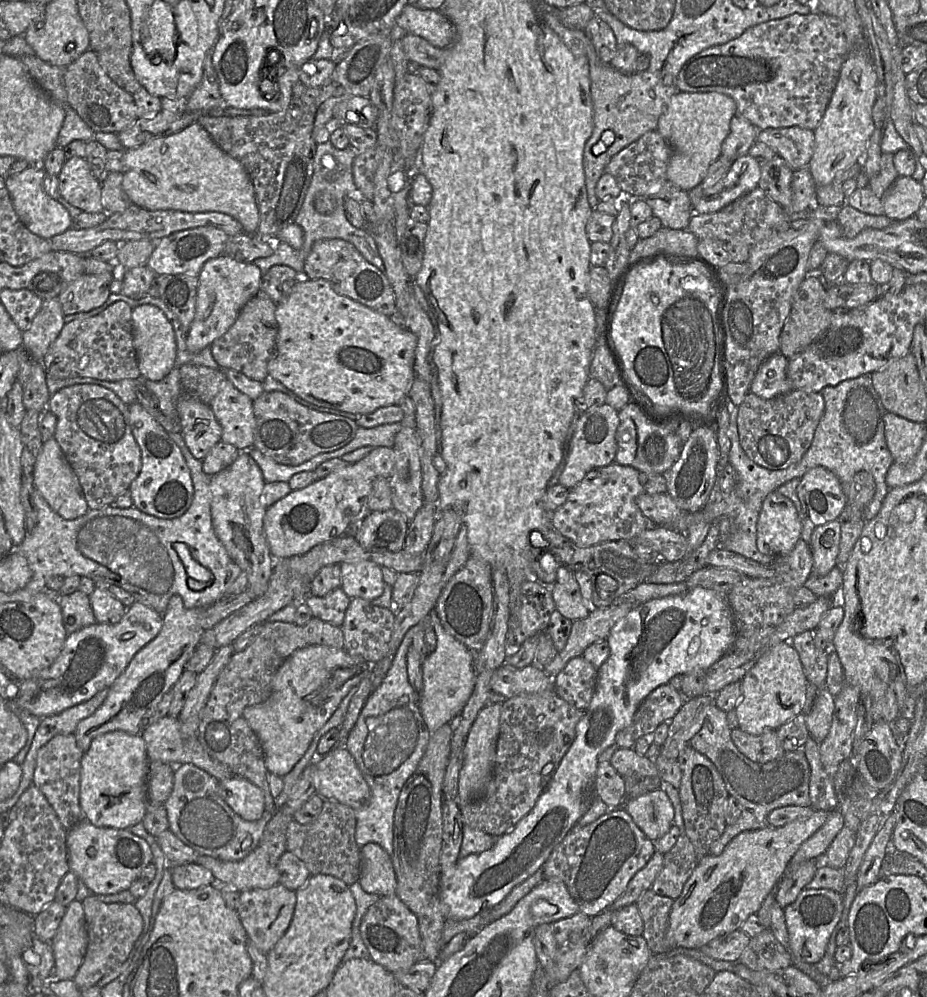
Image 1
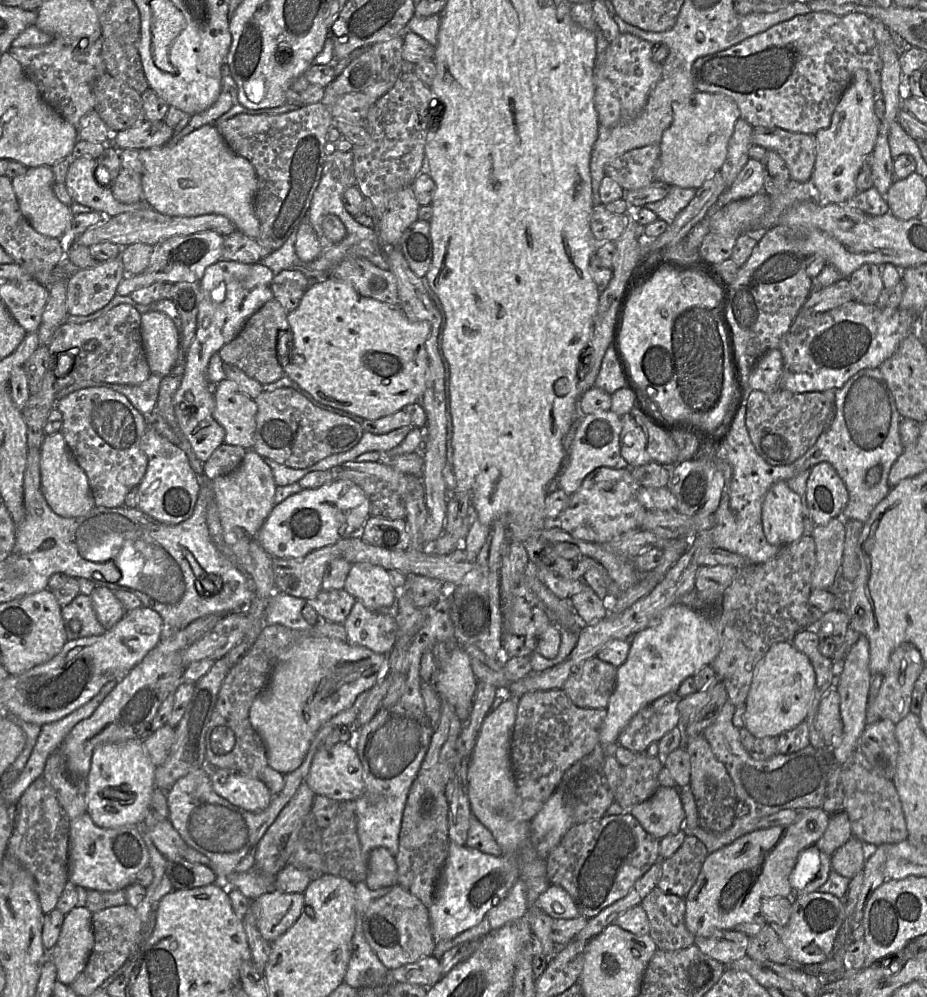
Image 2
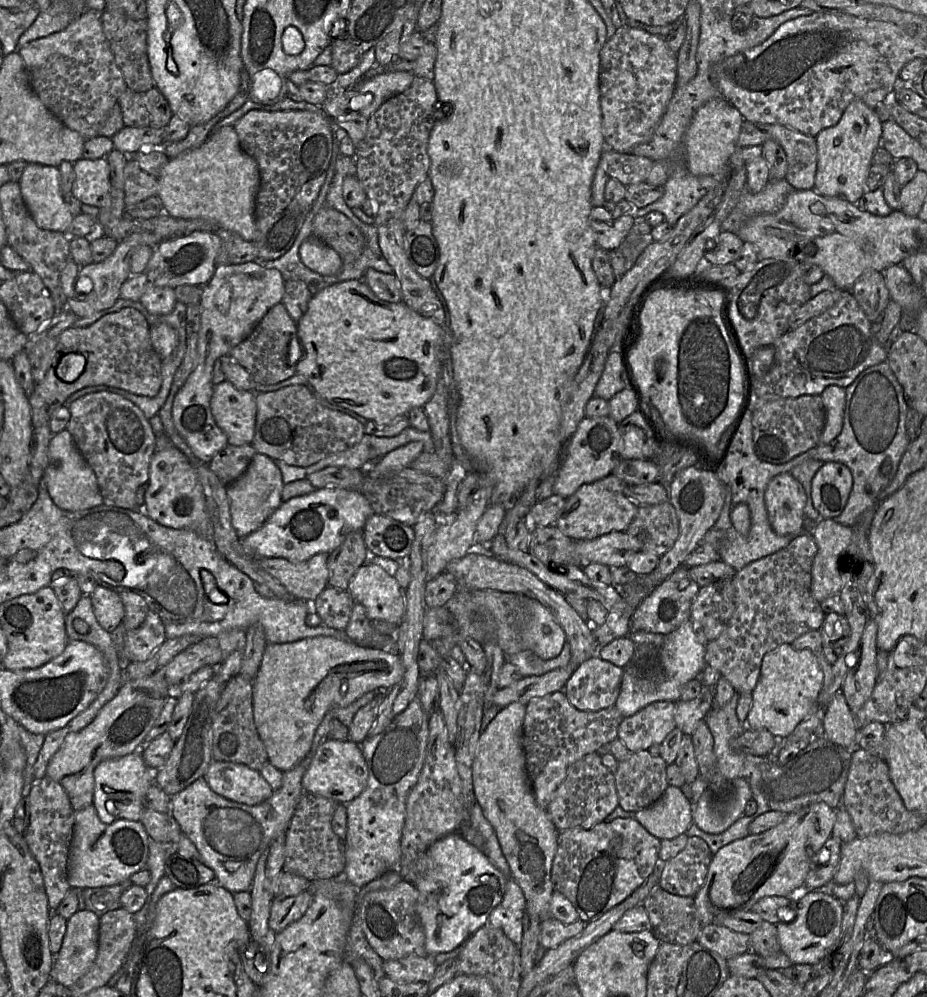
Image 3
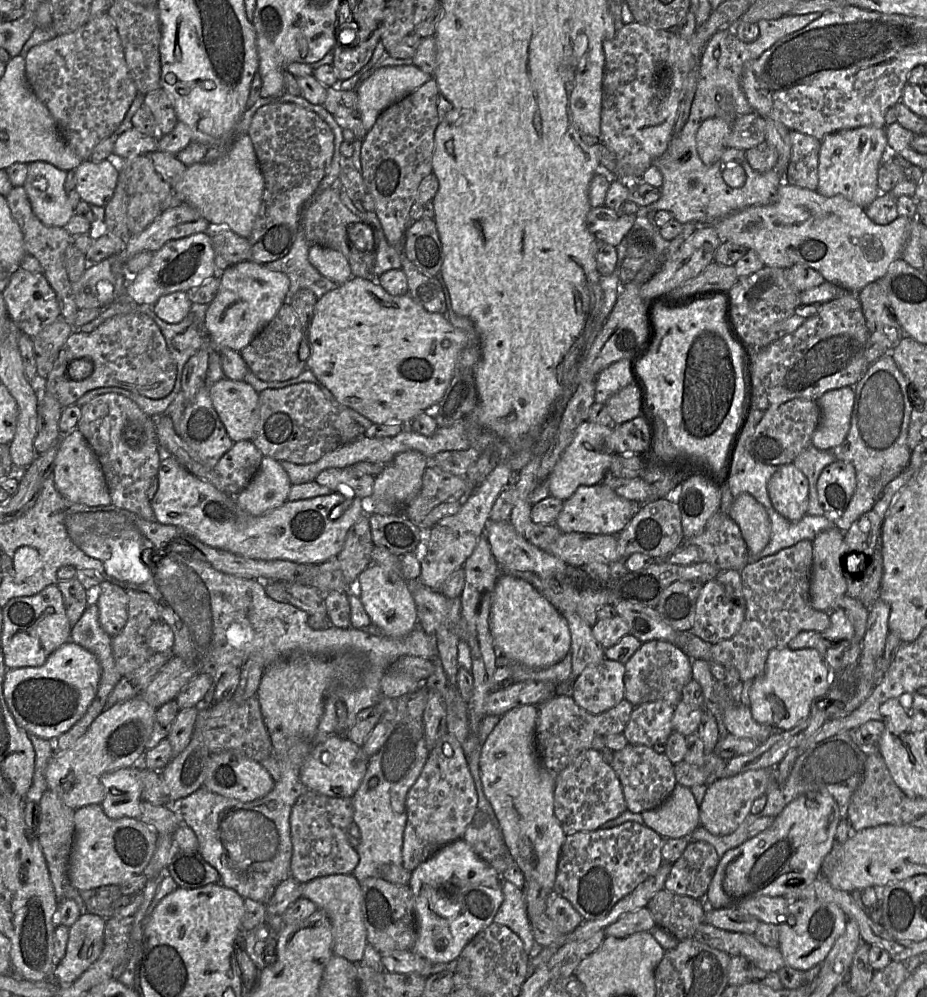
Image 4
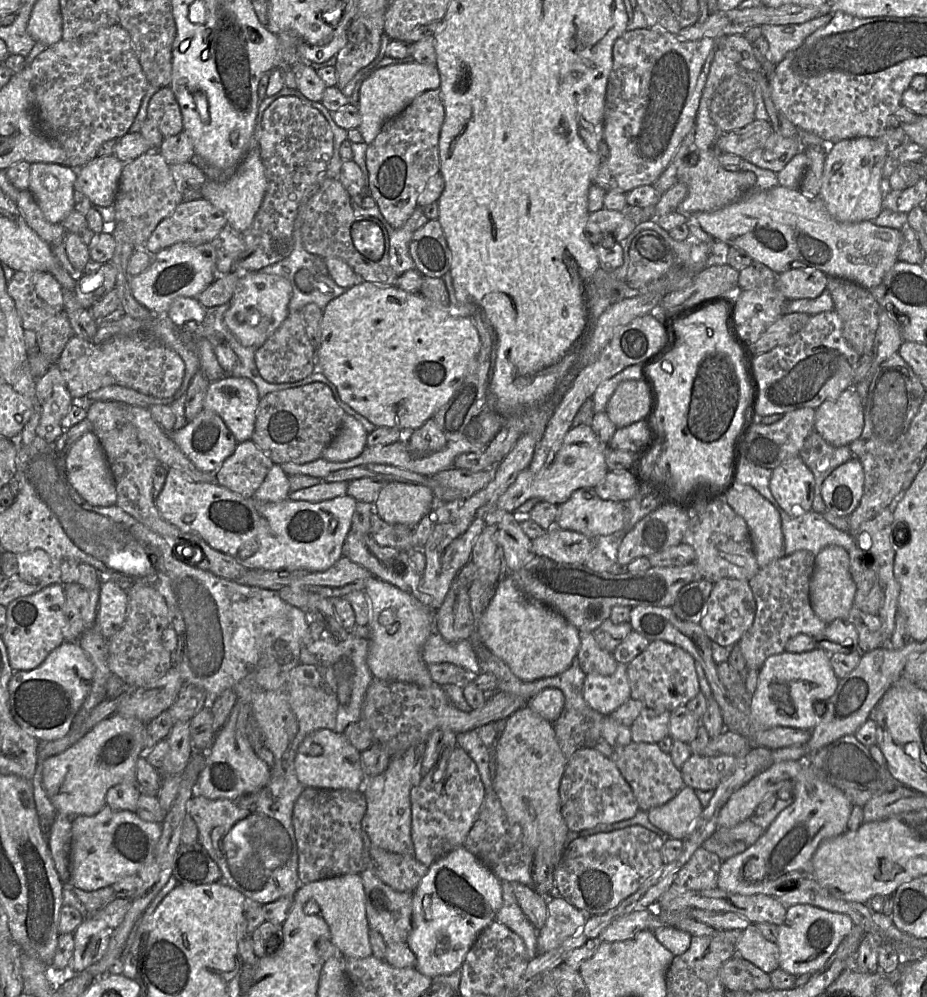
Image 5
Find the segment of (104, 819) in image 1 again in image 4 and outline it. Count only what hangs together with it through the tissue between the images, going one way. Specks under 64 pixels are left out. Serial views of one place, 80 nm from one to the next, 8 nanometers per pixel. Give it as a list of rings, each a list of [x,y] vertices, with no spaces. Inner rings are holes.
[[[143,765],[118,769],[101,777],[101,783],[104,787],[104,798],[100,805],[110,819],[122,817],[140,818],[140,766]]]

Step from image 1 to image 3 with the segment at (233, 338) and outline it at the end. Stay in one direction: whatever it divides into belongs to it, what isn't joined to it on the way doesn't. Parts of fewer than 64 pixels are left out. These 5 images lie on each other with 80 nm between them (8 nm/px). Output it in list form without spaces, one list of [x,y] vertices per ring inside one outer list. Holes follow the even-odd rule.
[[[277,303],[267,311],[250,335],[230,351],[229,356],[248,371],[254,382],[271,385],[294,376],[302,354],[296,321],[282,303]]]

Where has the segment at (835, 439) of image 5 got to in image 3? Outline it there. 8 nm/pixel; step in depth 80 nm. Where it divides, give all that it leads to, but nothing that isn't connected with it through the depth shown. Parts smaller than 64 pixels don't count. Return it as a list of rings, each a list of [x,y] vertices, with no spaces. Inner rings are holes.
[[[837,385],[827,386],[821,393],[821,398],[826,411],[826,419],[818,444],[824,445],[834,440],[842,430],[846,403],[845,388]]]

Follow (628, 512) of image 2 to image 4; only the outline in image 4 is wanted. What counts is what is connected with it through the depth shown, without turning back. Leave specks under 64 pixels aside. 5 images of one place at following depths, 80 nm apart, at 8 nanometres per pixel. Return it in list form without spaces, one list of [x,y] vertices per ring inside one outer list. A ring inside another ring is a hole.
[[[603,483],[592,486],[579,486],[574,494],[563,502],[563,508],[554,524],[561,533],[618,535],[630,522],[639,507],[639,503],[619,496]]]

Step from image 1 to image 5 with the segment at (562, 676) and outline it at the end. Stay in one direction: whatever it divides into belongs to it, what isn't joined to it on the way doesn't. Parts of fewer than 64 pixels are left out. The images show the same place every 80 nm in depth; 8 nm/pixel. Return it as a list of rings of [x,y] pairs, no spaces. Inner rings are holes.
[[[619,664],[609,676],[586,675],[582,696],[585,702],[602,715],[609,715],[630,699],[631,689],[626,672],[627,666]]]

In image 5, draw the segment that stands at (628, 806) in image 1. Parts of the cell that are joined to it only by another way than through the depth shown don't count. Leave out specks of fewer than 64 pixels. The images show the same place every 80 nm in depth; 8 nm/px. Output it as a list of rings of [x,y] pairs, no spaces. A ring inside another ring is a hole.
[[[684,786],[670,801],[647,811],[649,821],[668,837],[682,840],[703,811],[692,789]]]

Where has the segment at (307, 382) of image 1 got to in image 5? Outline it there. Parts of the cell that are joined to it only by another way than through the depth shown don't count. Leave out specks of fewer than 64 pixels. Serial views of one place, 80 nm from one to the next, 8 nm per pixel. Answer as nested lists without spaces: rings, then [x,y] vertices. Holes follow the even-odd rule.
[[[360,281],[331,300],[323,309],[320,322],[321,339],[316,350],[316,363],[320,371],[336,387],[341,400],[375,426],[395,427],[399,430],[417,429],[428,419],[433,418],[434,414],[449,401],[457,382],[472,371],[480,351],[480,337],[472,319],[454,316],[448,308],[426,299],[421,294],[409,293],[393,285]]]

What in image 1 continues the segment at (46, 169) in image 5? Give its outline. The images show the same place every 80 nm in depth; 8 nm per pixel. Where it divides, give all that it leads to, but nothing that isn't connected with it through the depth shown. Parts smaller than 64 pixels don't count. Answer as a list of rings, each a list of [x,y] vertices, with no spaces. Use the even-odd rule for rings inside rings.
[[[42,165],[31,166],[18,174],[7,176],[5,184],[21,222],[32,233],[44,239],[50,239],[71,228],[73,218],[70,216],[68,210],[45,190],[43,184],[45,173],[46,171]]]

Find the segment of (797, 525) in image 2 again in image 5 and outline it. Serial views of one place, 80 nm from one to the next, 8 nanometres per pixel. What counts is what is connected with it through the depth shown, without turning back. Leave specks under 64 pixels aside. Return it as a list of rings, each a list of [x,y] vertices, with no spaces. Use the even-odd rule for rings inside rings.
[[[797,455],[772,470],[769,488],[781,508],[791,516],[811,510],[815,480],[811,470]]]

